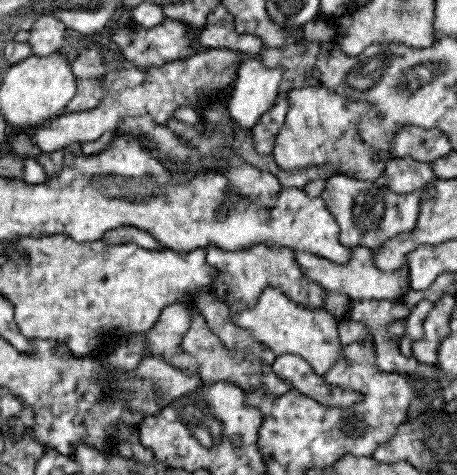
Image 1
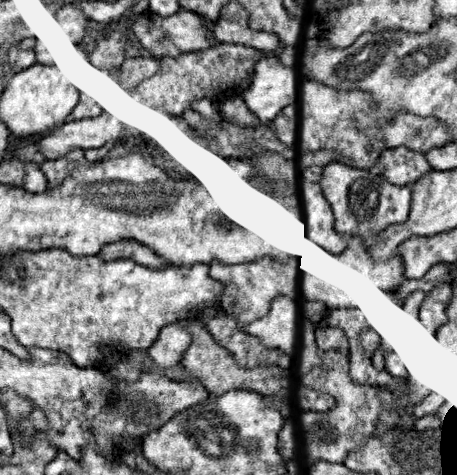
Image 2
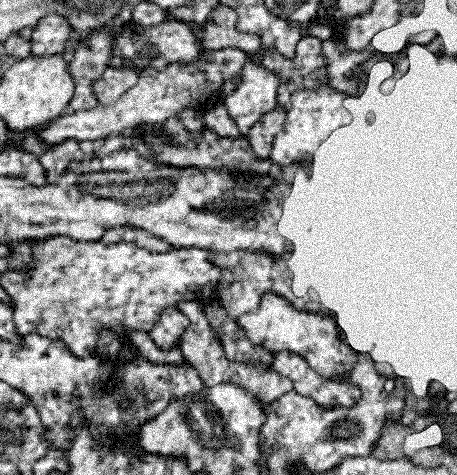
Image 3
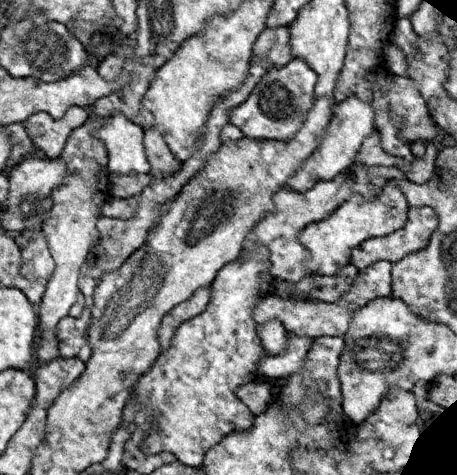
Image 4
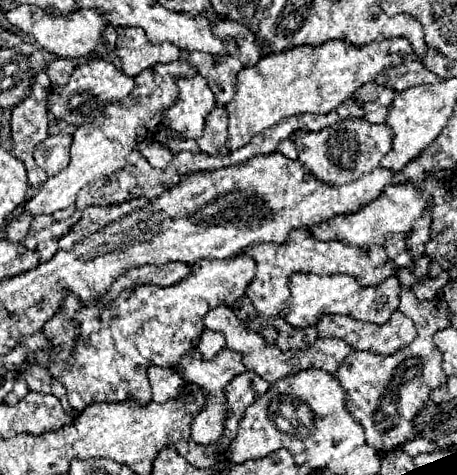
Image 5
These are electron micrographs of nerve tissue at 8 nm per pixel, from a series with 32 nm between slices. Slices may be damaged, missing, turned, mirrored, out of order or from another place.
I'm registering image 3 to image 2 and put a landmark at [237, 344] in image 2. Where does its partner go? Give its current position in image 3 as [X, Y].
[228, 335]

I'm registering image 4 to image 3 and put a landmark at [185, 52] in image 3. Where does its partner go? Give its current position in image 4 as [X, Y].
[48, 177]

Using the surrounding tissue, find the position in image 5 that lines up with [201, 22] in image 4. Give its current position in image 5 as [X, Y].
[324, 43]

